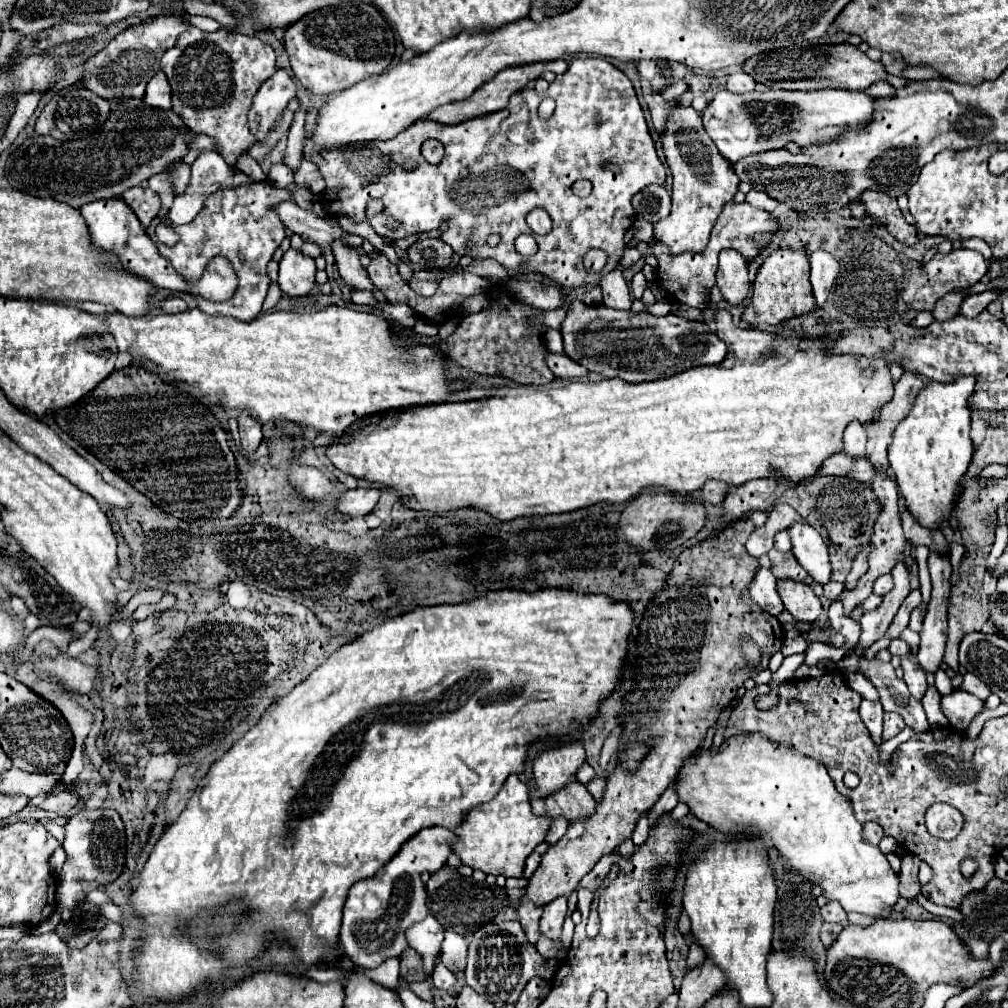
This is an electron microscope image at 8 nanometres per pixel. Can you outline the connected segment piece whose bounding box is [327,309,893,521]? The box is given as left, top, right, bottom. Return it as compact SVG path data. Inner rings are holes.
M715 309L715 325L717 335L727 337L727 357L723 363L713 367L693 367L689 371L679 373L677 377L659 379L653 383L625 383L621 379L603 379L599 383L585 383L585 381L573 381L565 387L533 387L533 385L513 385L511 393L505 397L487 397L479 401L455 401L455 403L439 403L439 405L425 405L415 409L411 415L401 415L397 419L383 419L379 423L371 423L363 429L359 429L351 441L347 443L333 443L327 449L329 461L343 473L349 473L359 479L367 479L377 485L395 487L399 491L399 497L405 501L411 509L429 509L435 513L451 511L459 507L473 505L477 509L487 511L495 519L509 521L521 515L549 515L549 513L567 513L577 511L581 507L589 507L593 503L625 503L639 495L639 491L645 489L669 489L679 495L689 495L693 491L699 491L707 479L725 481L729 485L743 485L751 479L769 477L771 471L783 471L783 477L789 477L797 483L801 483L807 477L813 477L817 473L817 467L825 457L829 457L835 451L841 451L841 435L849 421L871 421L875 409L889 403L893 397L893 383L889 375L889 367L885 361L877 359L875 375L863 377L861 367L867 363L865 359L857 359L853 355L827 355L823 347L827 345L823 339L791 339L791 337L777 337L771 333L763 333L757 329L741 329L733 325L731 313L727 309ZM767 349L773 349L777 357L761 359L759 355Z

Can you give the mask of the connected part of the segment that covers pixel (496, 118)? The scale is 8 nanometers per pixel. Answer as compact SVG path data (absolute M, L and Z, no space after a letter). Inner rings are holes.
M573 57L569 69L555 77L545 95L539 95L535 89L520 90L510 97L507 109L457 125L417 121L391 141L355 143L335 151L315 151L307 143L303 155L317 163L327 183L323 200L339 205L347 219L357 223L367 221L365 205L371 195L385 200L385 213L377 219L369 219L379 235L405 239L439 229L441 219L447 217L449 229L441 233L441 241L451 245L459 255L497 259L509 273L523 273L525 259L515 251L513 241L517 235L529 233L535 237L539 251L529 259L527 271L545 275L569 289L597 285L601 281L601 273L589 275L583 267L583 255L589 249L607 253L605 273L617 267L625 249L625 231L635 219L631 197L651 183L665 183L665 167L655 153L629 77L605 59L593 57ZM543 97L551 97L557 103L555 113L545 121L537 117L537 107ZM429 137L439 139L445 147L439 165L429 165L421 157L421 143ZM405 159L415 159L417 169L405 171ZM603 161L613 163L617 171L603 171ZM383 175L387 177L385 181L381 181ZM369 179L377 179L377 183L367 185ZM577 179L589 179L593 183L589 197L573 195L571 185ZM535 207L543 207L553 219L551 233L537 235L527 227L525 215ZM391 217L401 221L399 229L385 225ZM491 233L501 235L497 247L487 245ZM469 237L477 243L473 251L463 247Z

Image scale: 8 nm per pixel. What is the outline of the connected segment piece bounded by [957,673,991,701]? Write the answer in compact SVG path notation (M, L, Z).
M965 673L963 675L963 683L961 683L961 687L957 687L957 689L961 689L961 691L967 691L967 693L973 693L973 695L977 695L979 699L987 699L989 697L989 687L985 685L985 683L981 683L973 673Z

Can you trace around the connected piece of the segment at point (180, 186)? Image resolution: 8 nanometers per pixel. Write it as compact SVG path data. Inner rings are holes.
M173 163L173 167L169 167L169 171L165 171L175 187L175 195L185 193L187 185L189 185L189 175L191 175L191 167L187 163Z

